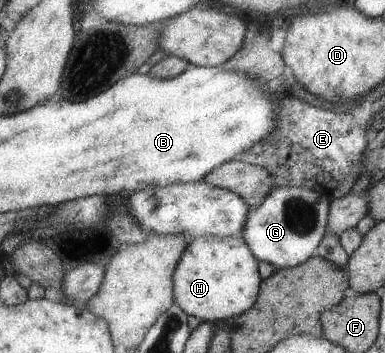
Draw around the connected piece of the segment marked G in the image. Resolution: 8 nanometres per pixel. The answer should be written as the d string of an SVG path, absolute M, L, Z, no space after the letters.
M287 186L273 188L261 206L250 209L246 229L242 235L259 261L266 261L275 269L298 266L313 256L315 250L322 244L326 236L331 204L330 197L322 191Z

